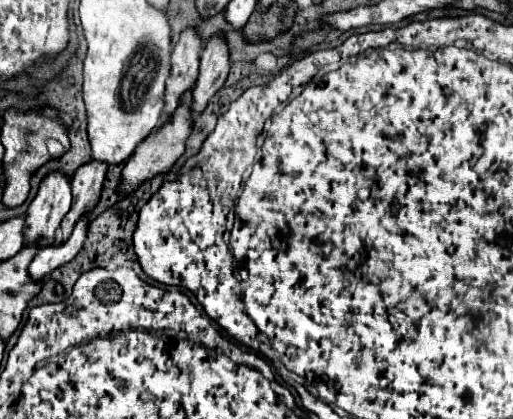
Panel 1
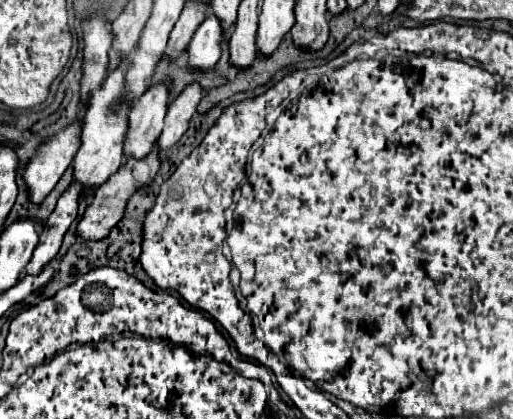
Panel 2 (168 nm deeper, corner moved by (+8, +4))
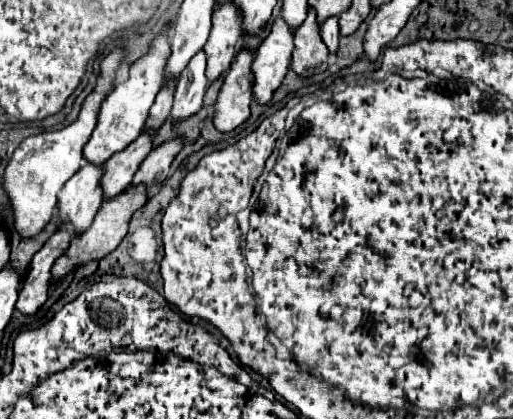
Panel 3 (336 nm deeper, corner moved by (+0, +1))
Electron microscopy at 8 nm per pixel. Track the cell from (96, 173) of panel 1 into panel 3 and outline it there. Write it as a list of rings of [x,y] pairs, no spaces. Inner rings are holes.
[[[56,232],[54,236],[50,236],[44,248],[36,252],[36,256],[30,262],[30,268],[22,276],[16,302],[18,312],[32,316],[46,302],[50,286],[50,268],[68,250],[68,246],[70,246],[70,236],[66,236],[66,232]]]

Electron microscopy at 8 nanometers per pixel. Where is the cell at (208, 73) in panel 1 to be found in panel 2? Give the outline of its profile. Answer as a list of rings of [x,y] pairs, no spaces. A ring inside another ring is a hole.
[[[190,83],[184,87],[184,91],[172,99],[170,111],[164,121],[164,131],[158,137],[158,145],[162,151],[170,149],[188,129],[190,117],[196,113],[196,107],[202,99],[202,87],[200,83]]]

